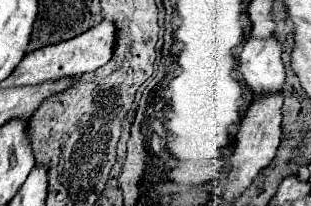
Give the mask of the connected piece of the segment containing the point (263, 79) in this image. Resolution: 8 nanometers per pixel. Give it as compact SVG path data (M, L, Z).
M275 37L249 39L239 55L241 73L251 87L253 101L263 93L277 93L285 83L285 69L281 61L283 45Z

